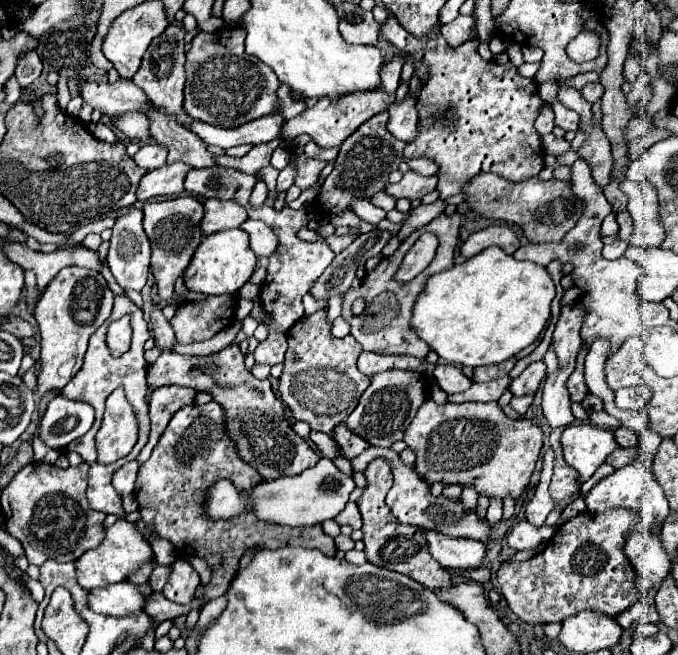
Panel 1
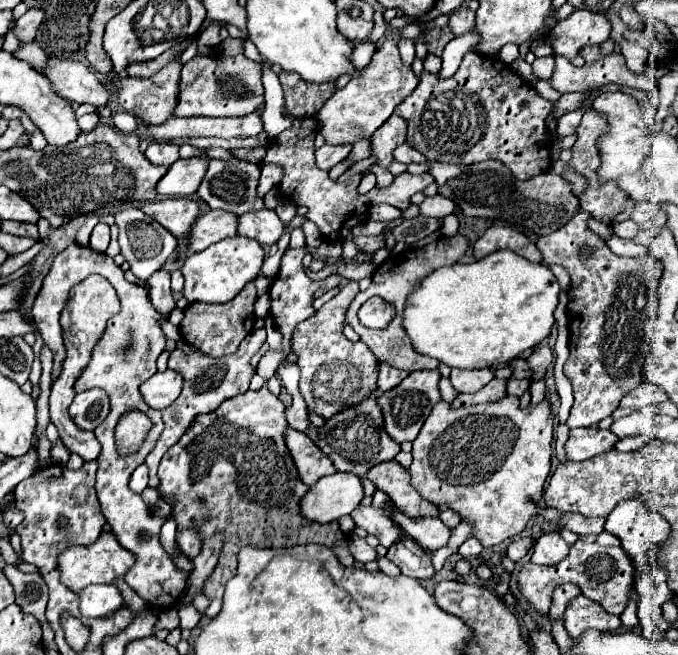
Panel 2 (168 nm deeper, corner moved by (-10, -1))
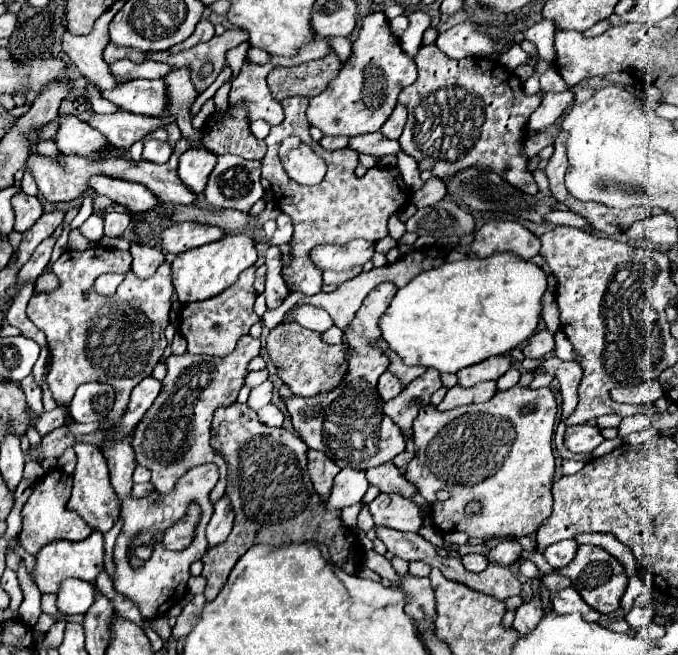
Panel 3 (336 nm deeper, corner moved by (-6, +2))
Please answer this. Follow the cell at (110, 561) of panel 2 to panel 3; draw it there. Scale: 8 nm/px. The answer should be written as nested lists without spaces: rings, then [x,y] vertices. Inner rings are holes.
[[[92,532],[86,540],[70,542],[70,540],[54,540],[52,544],[46,544],[36,556],[36,564],[32,568],[32,576],[36,586],[42,594],[58,592],[58,586],[66,578],[80,578],[86,582],[94,582],[100,570],[104,568],[104,538],[100,532]]]

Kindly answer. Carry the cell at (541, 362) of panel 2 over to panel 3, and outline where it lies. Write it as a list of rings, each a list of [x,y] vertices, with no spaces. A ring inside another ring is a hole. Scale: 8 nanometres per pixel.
[[[538,330],[528,338],[528,344],[524,346],[526,358],[542,358],[554,348],[554,334],[550,330]]]

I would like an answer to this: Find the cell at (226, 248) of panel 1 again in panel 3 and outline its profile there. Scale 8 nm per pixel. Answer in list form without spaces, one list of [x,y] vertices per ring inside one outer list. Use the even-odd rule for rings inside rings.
[[[228,234],[206,246],[186,250],[178,254],[172,262],[172,284],[174,284],[176,296],[182,304],[200,302],[204,298],[218,296],[228,286],[232,286],[238,280],[238,276],[254,262],[256,262],[256,248],[252,238],[246,234]]]

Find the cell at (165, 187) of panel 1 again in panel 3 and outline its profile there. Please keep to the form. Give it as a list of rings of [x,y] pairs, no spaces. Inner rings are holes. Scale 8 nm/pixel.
[[[190,148],[180,156],[178,176],[192,192],[202,194],[208,184],[208,176],[216,166],[216,160],[218,156],[206,148]]]

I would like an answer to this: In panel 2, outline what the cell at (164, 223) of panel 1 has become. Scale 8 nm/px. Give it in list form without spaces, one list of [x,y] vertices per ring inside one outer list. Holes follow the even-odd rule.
[[[160,199],[152,203],[140,203],[140,209],[156,219],[178,239],[178,255],[188,251],[188,235],[192,223],[200,215],[200,203],[192,199]]]

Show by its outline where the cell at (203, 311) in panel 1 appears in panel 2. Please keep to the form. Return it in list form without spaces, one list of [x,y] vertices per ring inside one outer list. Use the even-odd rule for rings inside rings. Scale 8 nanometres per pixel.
[[[248,283],[228,303],[190,303],[184,309],[184,319],[180,323],[180,335],[184,341],[196,345],[204,355],[210,355],[210,357],[230,355],[238,349],[240,339],[244,339],[254,329],[254,323],[256,323],[254,301],[256,301],[256,287],[254,283]]]

